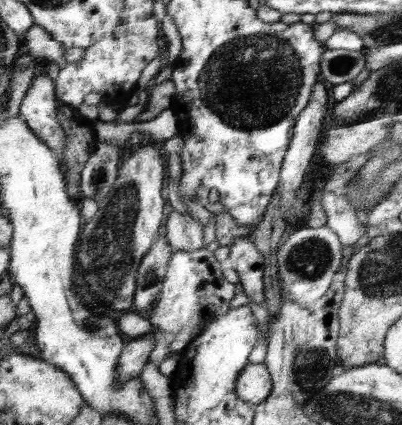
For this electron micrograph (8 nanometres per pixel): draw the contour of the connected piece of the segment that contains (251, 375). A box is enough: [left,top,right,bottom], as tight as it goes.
[237,364,273,405]

